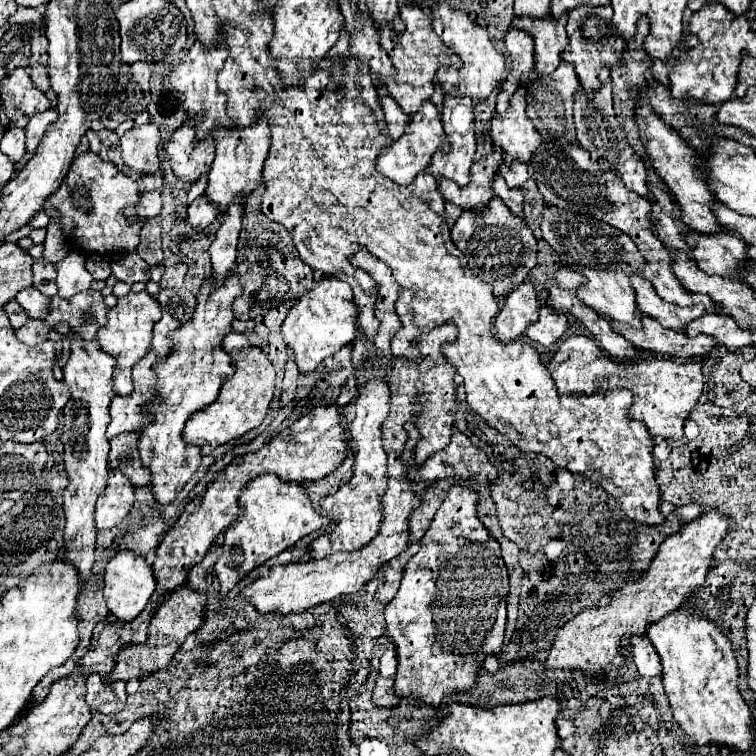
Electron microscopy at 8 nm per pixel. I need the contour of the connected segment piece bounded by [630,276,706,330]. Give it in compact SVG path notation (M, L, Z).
M630 276L630 284L636 290L636 304L642 314L658 320L662 326L672 330L682 330L688 322L700 318L706 310L704 306L674 306L662 298L658 298L656 290L650 286L650 282L642 276Z

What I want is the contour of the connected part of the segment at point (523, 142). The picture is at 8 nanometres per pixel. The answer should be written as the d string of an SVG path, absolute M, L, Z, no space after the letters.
M520 86L512 100L510 108L504 114L494 114L490 120L490 136L496 146L504 150L506 156L512 156L520 162L530 162L532 152L542 144L540 134L526 116L526 88Z

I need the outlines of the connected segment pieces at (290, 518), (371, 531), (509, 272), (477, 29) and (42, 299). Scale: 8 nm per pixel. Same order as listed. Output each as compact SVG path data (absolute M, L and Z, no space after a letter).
M262 476L242 490L240 510L242 514L224 534L226 540L222 544L222 554L214 566L222 586L220 592L230 592L236 582L246 578L256 566L288 550L306 534L330 524L330 518L320 516L312 508L310 498L300 484L262 484Z
M374 378L370 382L364 382L360 388L360 394L354 402L356 406L356 418L350 424L350 434L352 434L352 446L354 446L354 476L350 478L348 484L340 486L340 490L332 496L326 496L322 500L322 506L332 506L328 510L336 526L332 532L316 538L310 544L310 556L312 558L324 558L326 554L334 552L354 552L362 546L366 546L380 530L382 524L382 494L386 490L386 452L382 448L382 436L380 436L380 426L386 420L388 406L390 404L390 388L382 378Z
M494 196L482 212L464 210L452 228L452 240L468 258L468 268L494 288L496 298L508 296L536 266L536 238L532 230L520 216L512 214L498 196Z
M432 6L432 28L434 32L442 38L446 46L450 46L460 58L462 58L462 68L458 70L458 82L456 84L446 84L442 82L442 88L446 94L466 94L474 100L486 100L490 92L500 86L506 78L506 56L498 52L486 32L484 26L478 26L464 10L450 10L450 6Z
M34 286L18 292L16 296L18 304L26 310L26 314L30 318L46 318L46 310L50 310L50 298L46 298L40 290L36 290Z

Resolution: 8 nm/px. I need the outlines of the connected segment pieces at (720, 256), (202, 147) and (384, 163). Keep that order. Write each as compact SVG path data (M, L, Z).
M688 230L684 234L684 240L688 244L688 248L692 250L692 258L698 262L698 268L704 270L706 274L718 274L724 278L742 278L740 276L740 266L746 266L748 258L746 258L746 244L728 232L722 234L694 234L692 230Z
M184 122L166 144L166 154L178 178L184 182L196 182L214 162L214 138L210 136L202 138L202 142L194 142L194 126Z
M426 100L422 104L422 108L412 116L412 120L410 120L406 132L400 136L400 140L392 142L392 146L386 148L384 154L378 156L376 170L382 172L384 176L388 176L396 184L410 184L430 164L432 154L439 149L443 152L448 152L450 146L446 139L444 128L442 128L438 108L430 100Z

